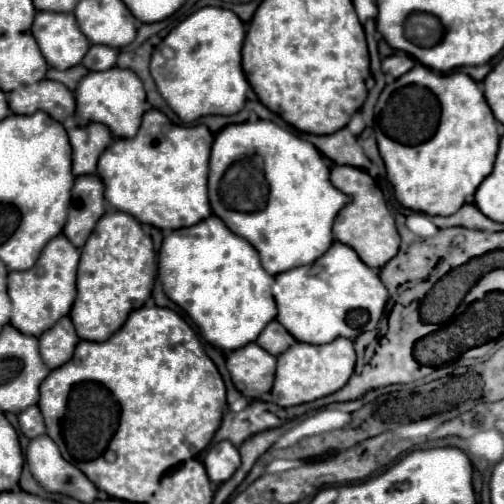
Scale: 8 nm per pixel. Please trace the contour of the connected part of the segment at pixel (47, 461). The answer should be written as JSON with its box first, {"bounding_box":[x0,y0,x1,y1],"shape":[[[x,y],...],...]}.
{"bounding_box":[25,435,97,503],"shape":[[[49,435],[31,439],[25,451],[31,475],[51,493],[65,493],[77,501],[91,503],[97,497],[97,487],[71,463],[59,455],[59,447]]]}

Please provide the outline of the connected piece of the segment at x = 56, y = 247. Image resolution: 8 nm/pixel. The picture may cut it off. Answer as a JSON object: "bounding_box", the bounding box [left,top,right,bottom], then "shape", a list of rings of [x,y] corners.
{"bounding_box":[9,235,79,337],"shape":[[[57,235],[47,243],[41,257],[37,259],[37,267],[43,269],[43,275],[37,275],[35,269],[29,271],[11,271],[9,273],[9,297],[13,303],[11,325],[25,335],[39,337],[47,327],[53,327],[63,315],[69,313],[75,301],[75,273],[79,263],[79,249],[71,245],[65,235]]]}

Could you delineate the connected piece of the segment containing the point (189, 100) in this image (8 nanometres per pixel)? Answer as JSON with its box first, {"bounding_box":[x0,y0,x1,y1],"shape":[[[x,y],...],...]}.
{"bounding_box":[151,7,249,123],"shape":[[[203,7],[181,21],[157,47],[151,57],[151,77],[157,83],[159,93],[167,105],[179,115],[181,121],[193,123],[203,115],[233,115],[245,105],[245,93],[249,89],[247,77],[241,65],[241,50],[245,39],[245,24],[233,11],[223,7]]]}

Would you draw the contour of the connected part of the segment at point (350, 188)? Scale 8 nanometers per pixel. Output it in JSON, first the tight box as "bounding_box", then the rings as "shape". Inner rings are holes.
{"bounding_box":[331,167,399,269],"shape":[[[331,167],[331,183],[339,187],[347,197],[351,197],[351,203],[341,209],[341,213],[335,219],[333,225],[333,237],[349,247],[353,247],[363,259],[373,269],[381,269],[389,259],[393,259],[399,251],[399,235],[395,229],[395,219],[385,203],[385,197],[381,189],[375,185],[373,177],[357,167]]]}

